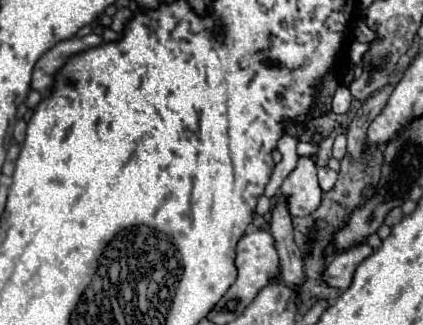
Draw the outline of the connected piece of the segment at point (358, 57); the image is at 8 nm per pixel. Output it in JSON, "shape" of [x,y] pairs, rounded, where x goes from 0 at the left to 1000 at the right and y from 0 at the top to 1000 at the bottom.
{"shape":[[[835,126],[825,145],[825,178],[837,200],[853,197],[856,175],[872,157],[872,145],[863,132],[849,132],[849,126]]]}

